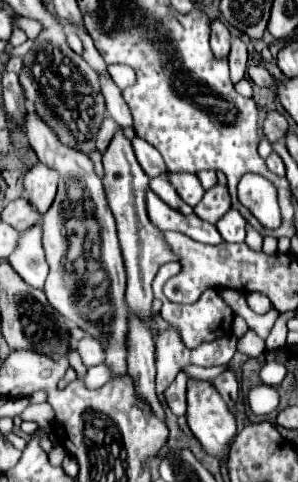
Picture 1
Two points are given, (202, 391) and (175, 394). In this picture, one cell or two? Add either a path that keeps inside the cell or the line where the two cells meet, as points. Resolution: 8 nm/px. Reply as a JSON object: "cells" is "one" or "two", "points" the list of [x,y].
{"cells":"two","points":[[186,416],[186,394],[188,377]]}

